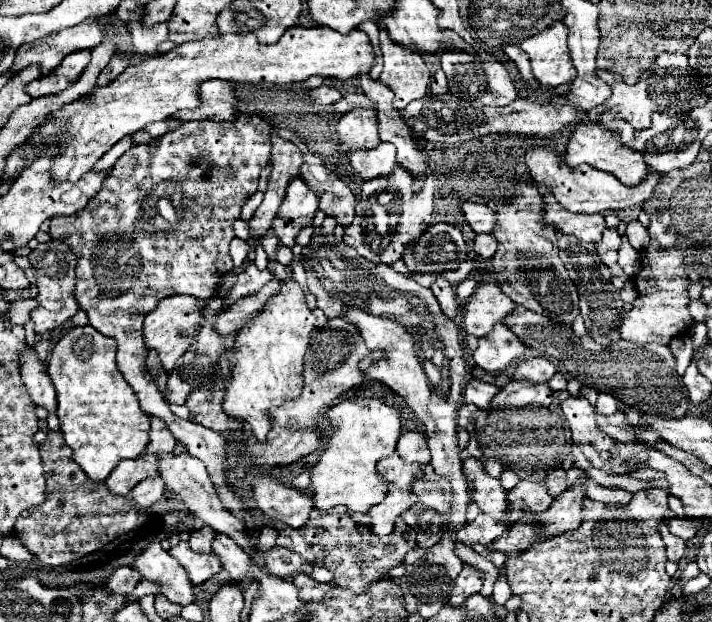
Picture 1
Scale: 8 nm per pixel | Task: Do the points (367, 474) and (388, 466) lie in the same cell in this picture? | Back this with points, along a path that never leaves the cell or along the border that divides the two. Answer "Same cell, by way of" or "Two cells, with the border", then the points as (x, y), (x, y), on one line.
Two cells, with the border (385, 497), (387, 484), (384, 477), (377, 471), (376, 466), (383, 457), (393, 454), (398, 441)

